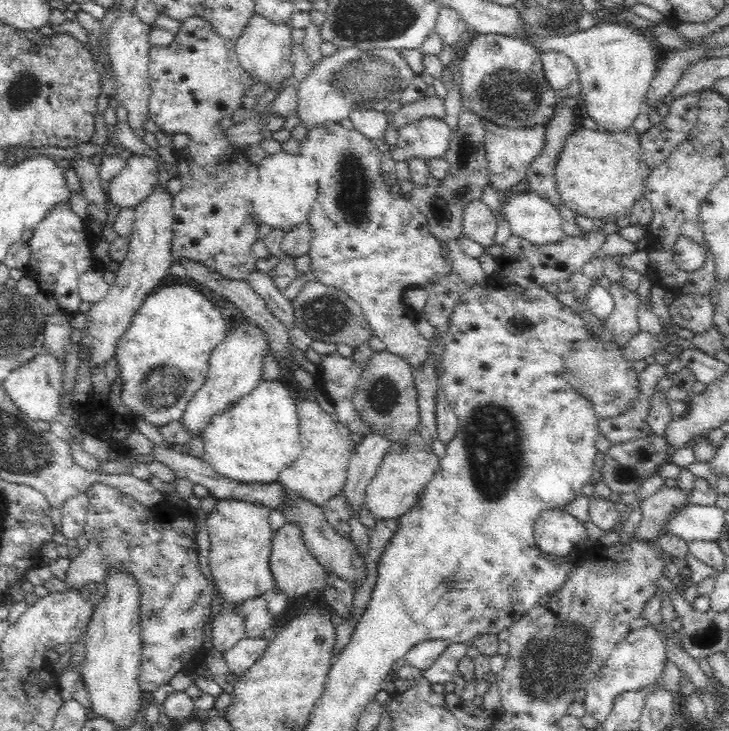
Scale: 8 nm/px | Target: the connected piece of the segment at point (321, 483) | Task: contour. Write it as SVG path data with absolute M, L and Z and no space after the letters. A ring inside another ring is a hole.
M303 393L295 394L295 398L302 454L290 466L280 471L277 482L282 483L284 489L288 489L290 493L322 506L324 502L343 493L349 462L356 444L338 431L332 416L327 414L318 403L308 400Z

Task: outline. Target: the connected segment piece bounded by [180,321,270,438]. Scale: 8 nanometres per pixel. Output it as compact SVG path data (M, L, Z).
M244 321L226 333L224 342L212 352L209 358L208 376L204 384L190 398L180 418L184 428L194 438L200 438L203 435L214 416L219 416L220 413L230 409L259 385L262 381L260 374L262 374L263 362L268 353L270 353L269 345L264 333L248 322Z

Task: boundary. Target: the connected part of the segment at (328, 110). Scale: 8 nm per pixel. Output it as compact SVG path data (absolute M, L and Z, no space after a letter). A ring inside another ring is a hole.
M356 48L338 49L334 54L322 57L318 64L309 70L305 79L297 84L298 106L296 113L301 124L310 130L320 126L324 122L340 123L348 118L352 108L362 108L372 102L382 102L390 99L390 102L399 100L402 90L406 90L412 84L414 71L409 67L401 50L396 49L373 49L370 52L361 52Z

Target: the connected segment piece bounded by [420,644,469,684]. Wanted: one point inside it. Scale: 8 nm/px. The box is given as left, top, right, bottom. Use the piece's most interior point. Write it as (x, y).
(446, 665)

